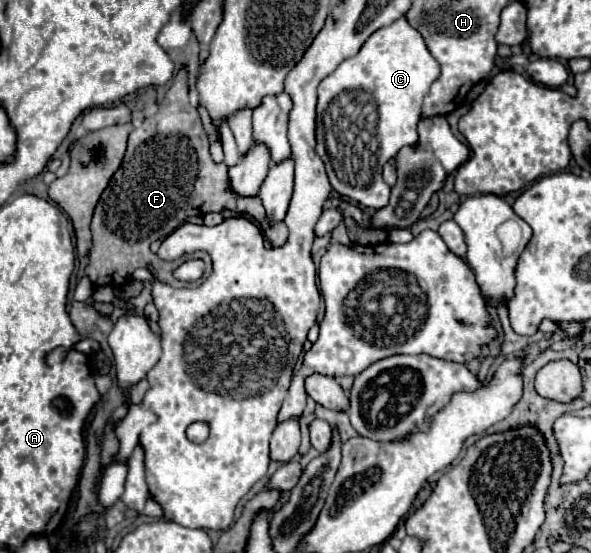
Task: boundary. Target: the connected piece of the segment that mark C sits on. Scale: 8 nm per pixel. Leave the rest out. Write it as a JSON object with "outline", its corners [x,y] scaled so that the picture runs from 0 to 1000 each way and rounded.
{"outline":[[[677,29],[667,43],[636,54],[602,101],[582,108],[545,145],[535,199],[535,275],[548,289],[569,347],[616,376],[643,380],[657,369],[660,336],[646,325],[646,300],[680,264],[704,260],[714,177],[734,141],[741,141],[741,112],[728,101],[714,61],[690,43],[687,29]]]}

